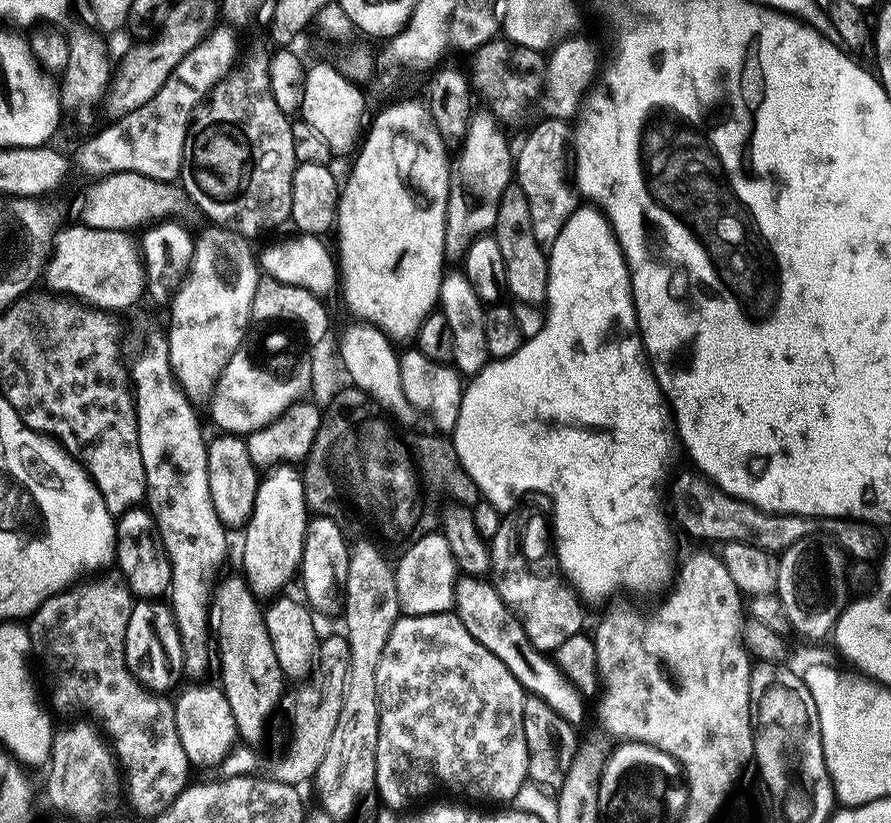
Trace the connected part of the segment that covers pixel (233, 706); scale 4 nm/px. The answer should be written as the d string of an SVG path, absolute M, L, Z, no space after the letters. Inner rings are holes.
M225 575L212 589L212 598L208 605L208 627L214 637L214 652L220 655L219 683L226 694L226 702L230 702L230 710L234 710L234 722L237 735L248 744L256 744L264 734L264 727L272 716L272 711L279 709L285 695L286 677L278 666L278 658L274 658L274 646L270 642L270 634L266 634L264 608L261 601L252 593L252 588L243 575Z

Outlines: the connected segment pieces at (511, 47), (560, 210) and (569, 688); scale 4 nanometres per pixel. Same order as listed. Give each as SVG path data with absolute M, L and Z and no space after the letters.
M494 38L488 44L483 44L476 49L471 60L471 83L488 99L487 107L492 115L500 121L501 125L509 129L524 127L527 129L530 124L528 111L531 110L532 103L539 96L543 97L546 92L548 61L545 53L509 43L504 38Z
M564 118L556 119L560 120L533 123L524 145L518 148L514 156L514 182L522 190L522 194L526 194L526 202L530 202L530 222L534 222L534 238L538 238L538 242L545 246L550 246L558 238L558 234L562 234L562 226L566 226L570 214L578 207L578 196L570 183L568 124Z
M467 574L461 575L456 585L454 610L466 630L470 630L470 634L474 634L474 638L478 638L478 642L482 642L482 646L486 646L486 650L490 650L490 654L494 654L494 658L498 658L502 666L514 674L514 678L518 678L525 693L541 696L546 706L562 714L562 718L566 718L572 725L579 725L579 720L584 716L585 697L560 673L555 659L538 651L530 638L526 638L526 630L502 602L491 583Z

